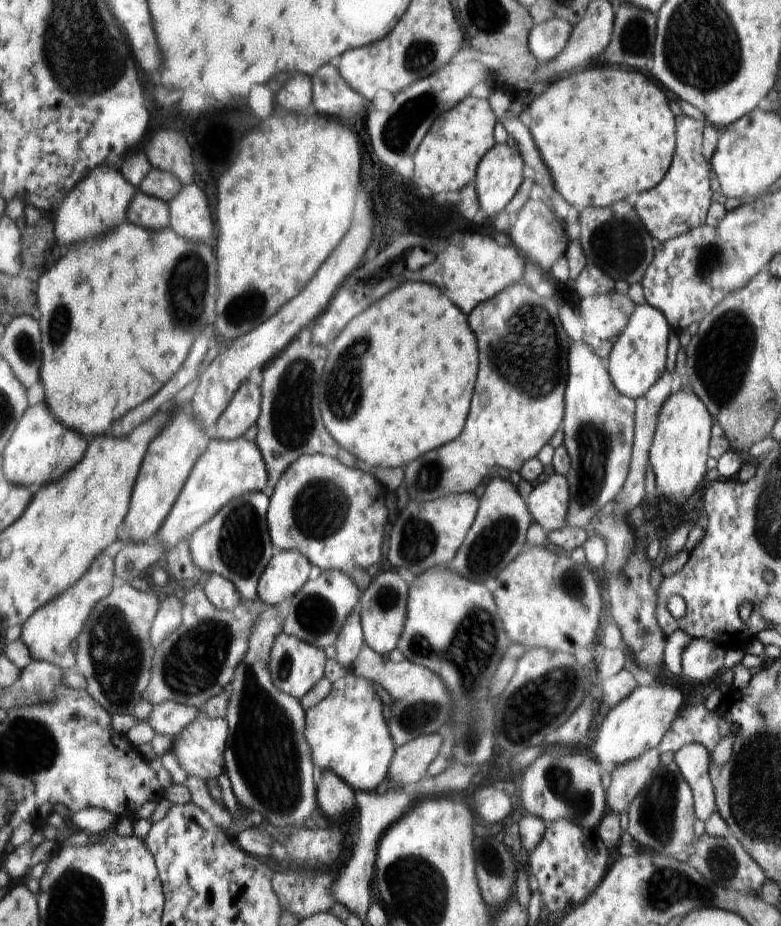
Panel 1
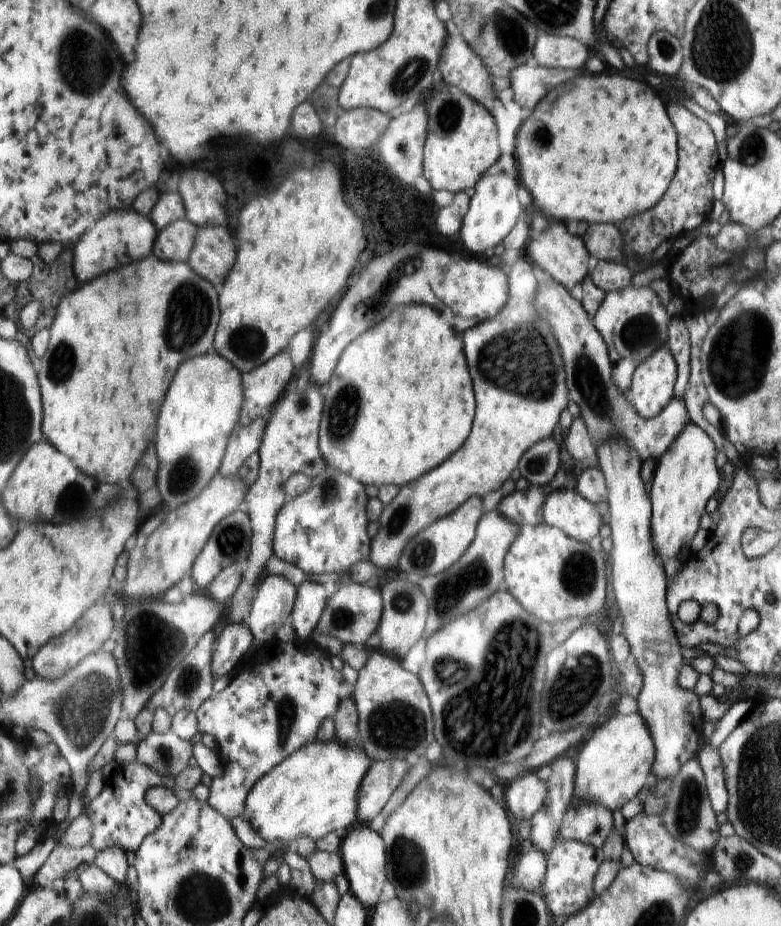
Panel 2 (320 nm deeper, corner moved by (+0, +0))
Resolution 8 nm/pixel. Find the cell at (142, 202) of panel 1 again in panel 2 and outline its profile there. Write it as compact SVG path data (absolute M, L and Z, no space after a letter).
M187 218L169 224L158 231L152 254L163 262L188 262L195 243L197 227Z

